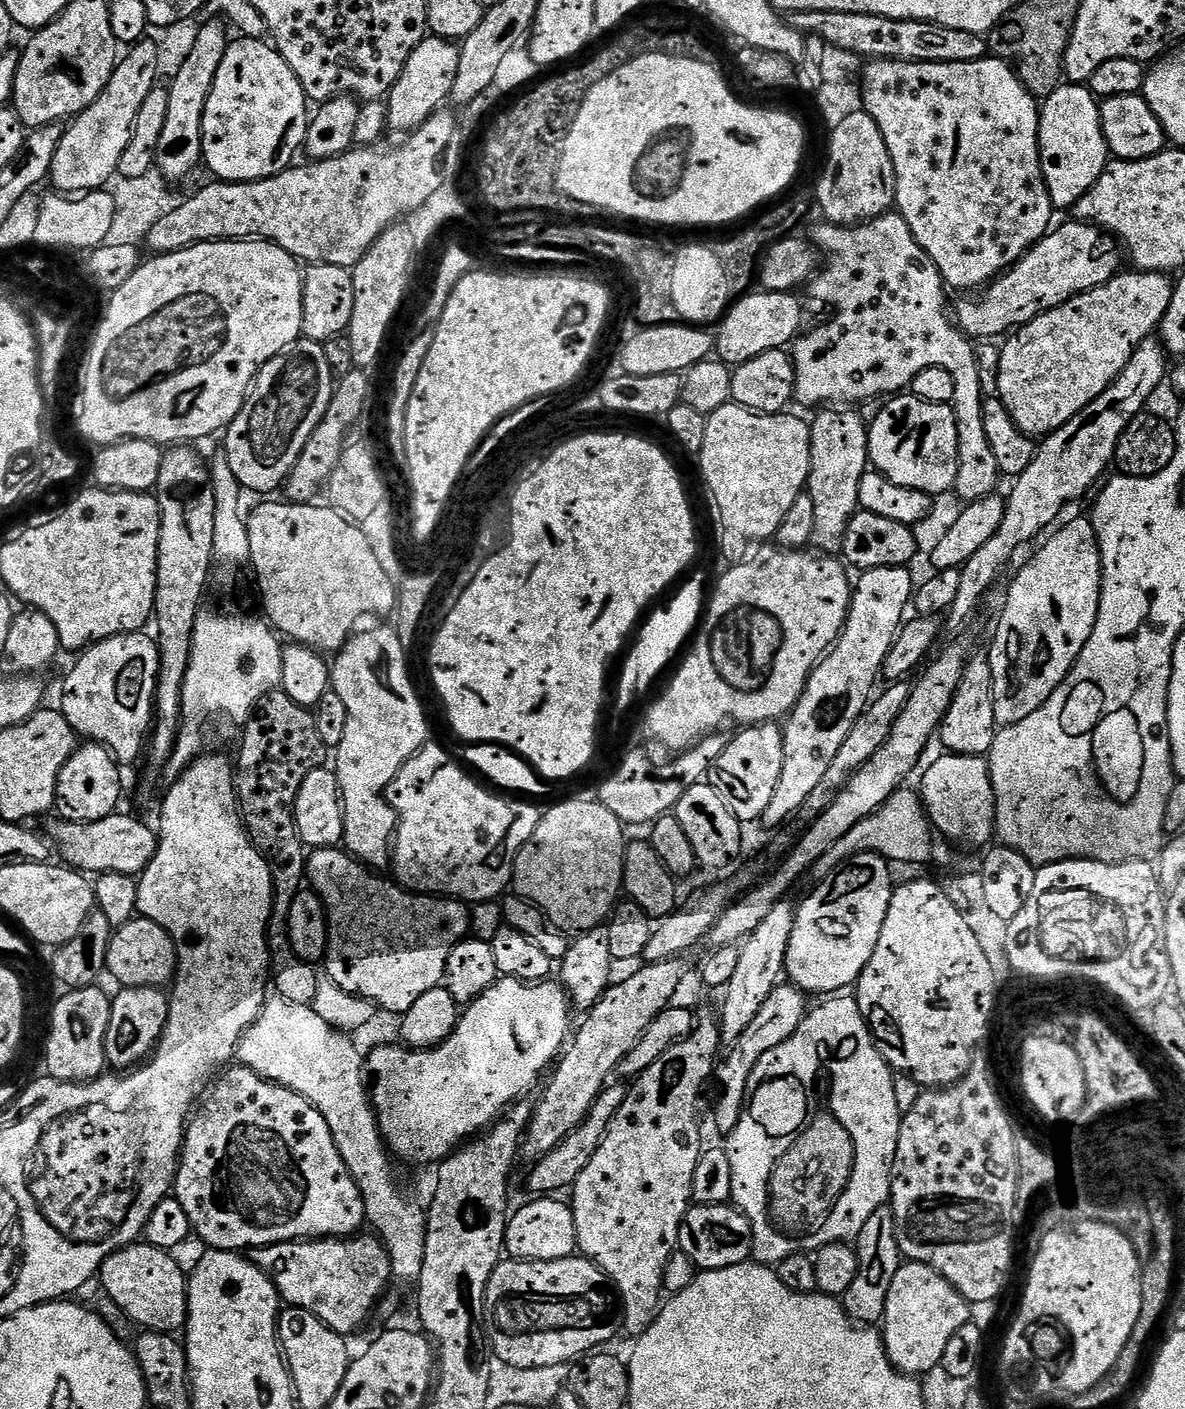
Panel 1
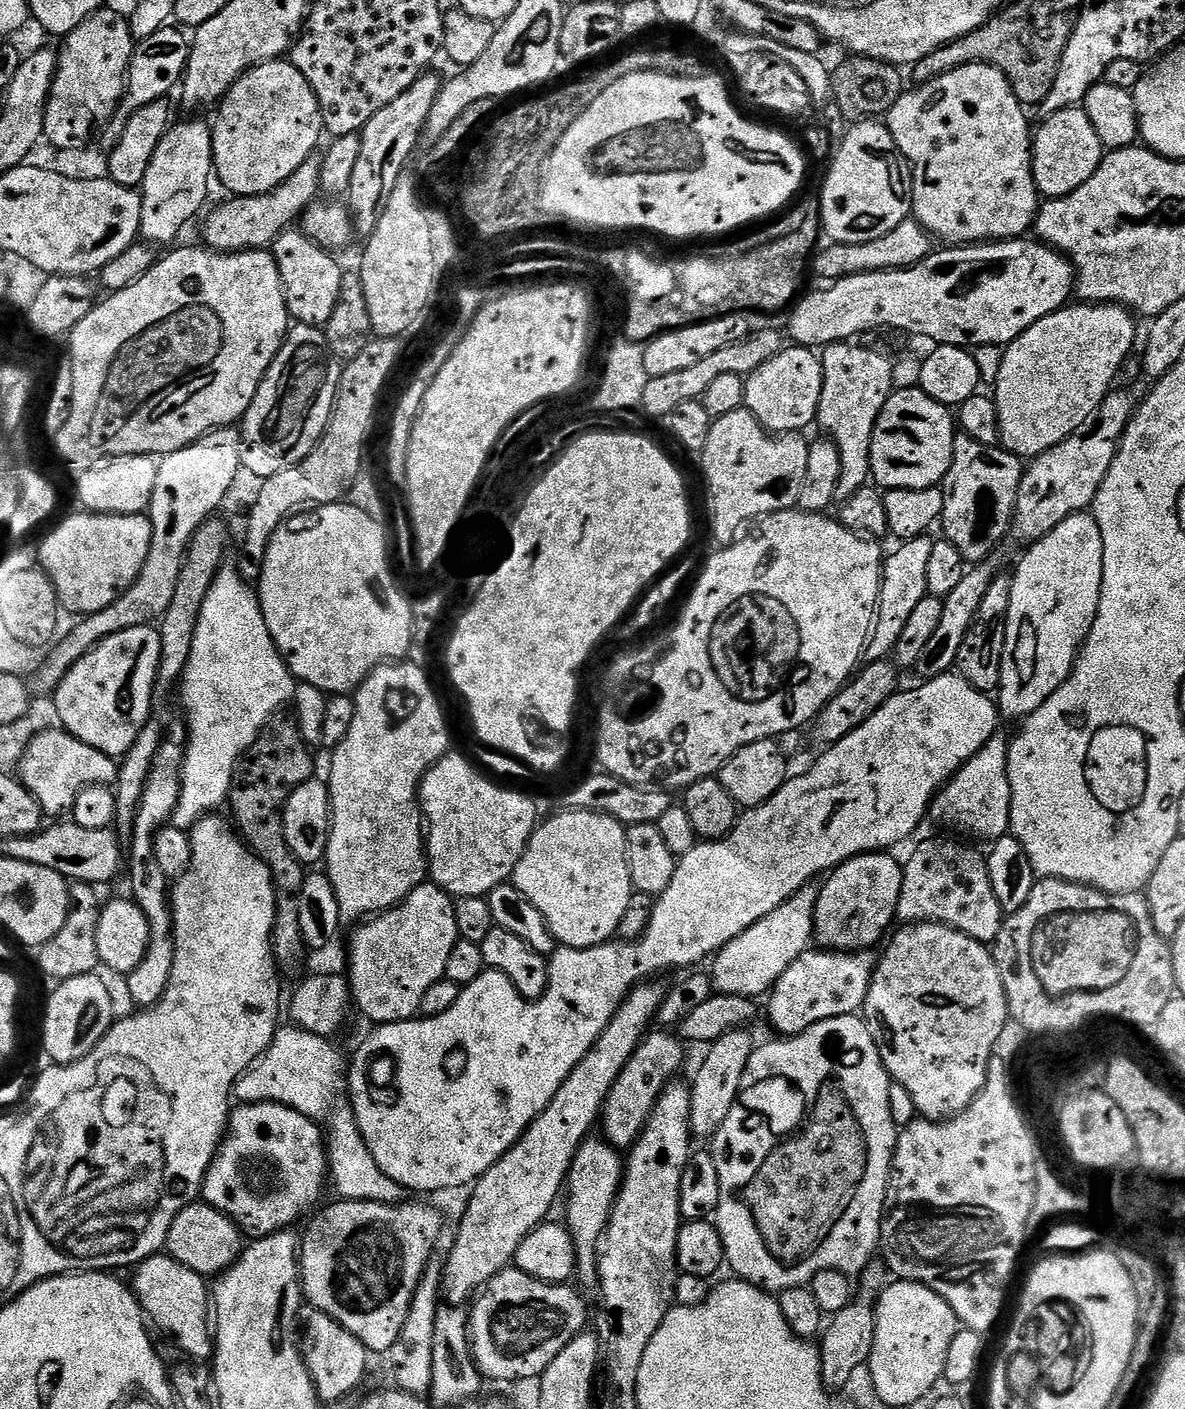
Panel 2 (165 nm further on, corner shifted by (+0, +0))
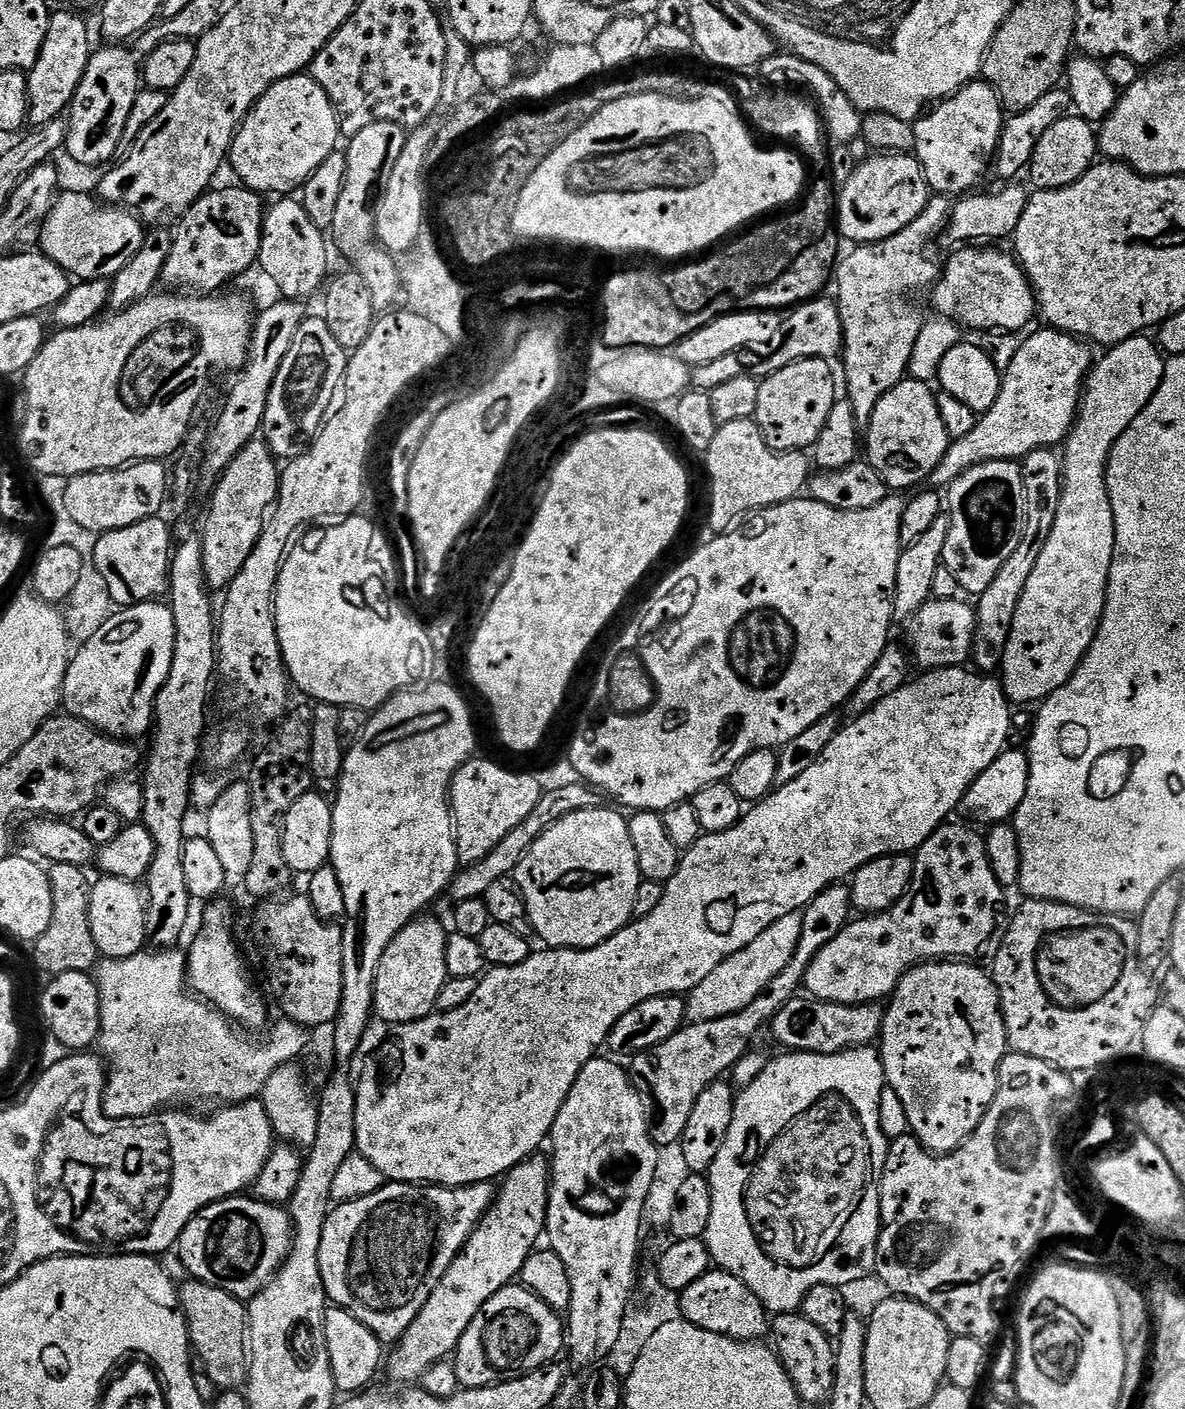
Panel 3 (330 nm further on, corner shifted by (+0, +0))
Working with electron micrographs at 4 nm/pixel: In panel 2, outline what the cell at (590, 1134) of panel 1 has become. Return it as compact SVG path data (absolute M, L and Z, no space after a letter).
M660 1030L664 1032L649 1031L644 1039L640 1041L640 1045L634 1050L634 1054L630 1058L630 1062L626 1062L626 1066L622 1070L622 1074L618 1074L618 1078L614 1082L614 1086L610 1090L610 1094L604 1103L604 1111L602 1113L602 1128L604 1124L603 1139L607 1140L613 1148L617 1150L631 1149L636 1143L636 1139L642 1134L642 1130L646 1126L646 1122L650 1118L650 1114L656 1108L656 1103L660 1095L664 1093L670 1081L680 1072L680 1067L684 1064L684 1048L679 1035L670 1033L668 1030Z

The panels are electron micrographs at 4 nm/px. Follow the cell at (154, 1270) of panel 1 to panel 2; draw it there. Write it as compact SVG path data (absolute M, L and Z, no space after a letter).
M157 1254L142 1261L135 1272L130 1287L144 1309L145 1317L162 1331L169 1332L177 1346L188 1355L185 1357L196 1362L211 1361L214 1356L214 1320L210 1315L209 1281L167 1254Z

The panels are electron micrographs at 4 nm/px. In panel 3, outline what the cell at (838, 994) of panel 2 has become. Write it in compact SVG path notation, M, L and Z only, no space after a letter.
M945 822L940 825L922 846L916 849L912 861L912 885L908 893L886 912L868 914L853 919L834 938L818 950L814 962L804 975L803 987L813 1000L838 1002L839 1004L870 1004L891 997L900 979L917 964L929 962L991 962L995 960L1006 938L1010 907L1004 901L1006 890L994 878L990 870L990 858L986 854L985 837L975 832L975 827Z

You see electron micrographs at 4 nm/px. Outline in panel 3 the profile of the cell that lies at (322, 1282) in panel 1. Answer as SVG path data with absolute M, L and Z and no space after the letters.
M388 1182L366 1198L336 1204L326 1218L318 1254L325 1297L335 1307L345 1308L354 1314L354 1318L358 1318L358 1322L362 1322L362 1326L366 1326L382 1342L398 1342L414 1318L418 1318L430 1294L434 1294L434 1286L442 1282L442 1274L450 1270L454 1258L463 1250L464 1243L493 1199L494 1188L488 1182L467 1184L464 1188Z

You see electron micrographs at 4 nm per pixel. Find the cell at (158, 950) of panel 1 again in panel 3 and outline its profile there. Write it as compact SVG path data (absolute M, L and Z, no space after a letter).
M104 876L92 884L90 894L90 934L94 934L97 953L109 960L125 960L145 951L148 931L146 900L135 883Z

